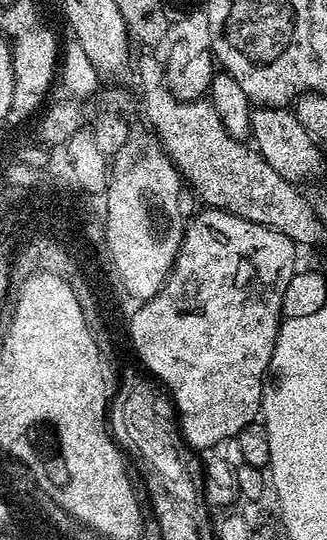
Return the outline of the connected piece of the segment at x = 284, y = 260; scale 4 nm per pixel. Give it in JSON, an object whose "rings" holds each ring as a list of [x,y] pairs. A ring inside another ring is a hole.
{"rings":[[[204,208],[201,211],[201,214],[193,222],[191,219],[187,223],[180,252],[176,256],[176,263],[172,265],[172,271],[168,274],[168,279],[164,281],[164,287],[158,292],[156,302],[149,304],[148,310],[140,310],[139,316],[134,320],[134,332],[138,335],[138,344],[134,350],[135,353],[140,353],[140,358],[144,361],[145,367],[143,366],[143,369],[153,379],[159,380],[163,389],[170,395],[176,408],[180,428],[184,432],[184,438],[188,445],[203,452],[207,446],[216,446],[219,442],[226,441],[227,438],[228,441],[235,439],[238,431],[246,428],[246,424],[257,421],[258,415],[261,413],[268,365],[274,352],[276,333],[280,331],[282,321],[280,312],[282,292],[286,292],[286,284],[290,284],[290,280],[297,272],[296,253],[298,253],[298,247],[295,242],[282,236],[282,232],[271,230],[262,224],[242,220],[238,216],[229,214],[227,210]]]}

